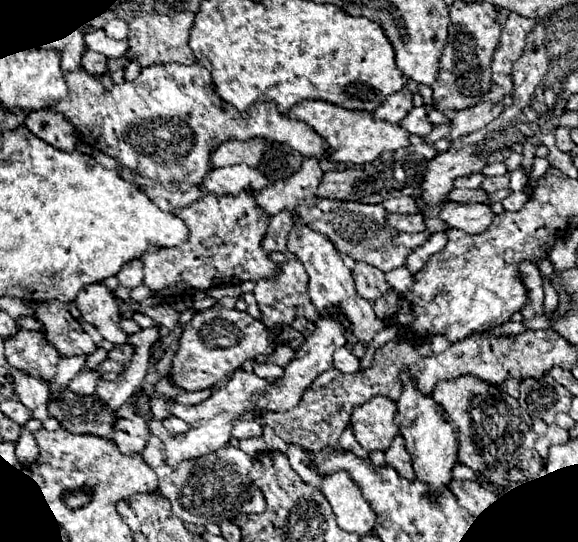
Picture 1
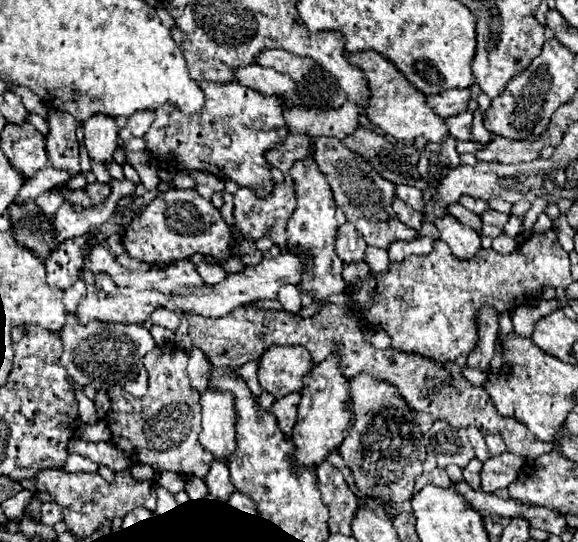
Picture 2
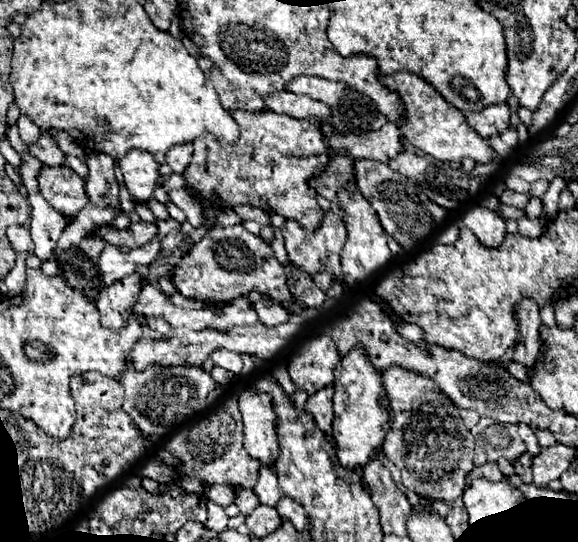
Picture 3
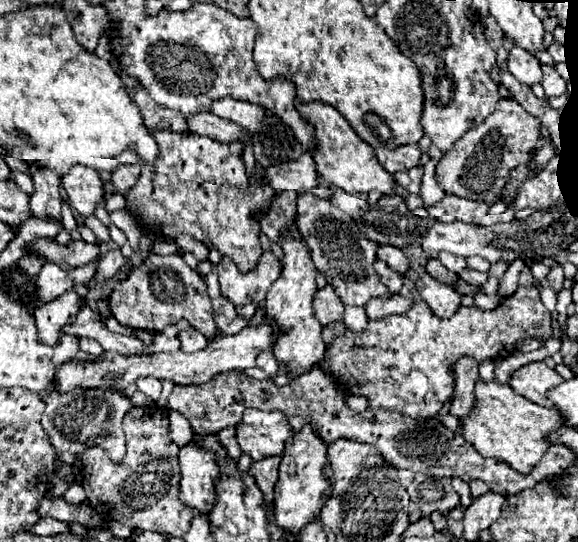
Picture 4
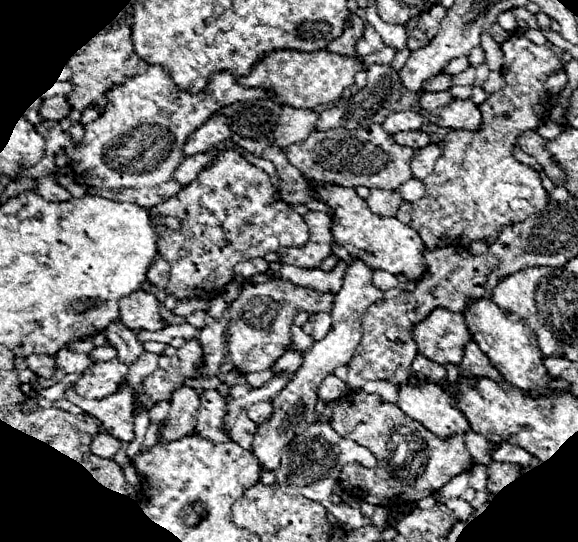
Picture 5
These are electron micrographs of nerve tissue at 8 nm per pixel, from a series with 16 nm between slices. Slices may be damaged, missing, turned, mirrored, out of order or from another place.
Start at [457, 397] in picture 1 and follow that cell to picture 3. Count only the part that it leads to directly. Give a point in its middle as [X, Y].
[433, 449]

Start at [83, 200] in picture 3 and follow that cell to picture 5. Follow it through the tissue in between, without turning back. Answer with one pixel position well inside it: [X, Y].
[101, 380]

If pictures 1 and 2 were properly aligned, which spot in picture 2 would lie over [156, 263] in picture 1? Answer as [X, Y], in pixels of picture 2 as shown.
[164, 123]

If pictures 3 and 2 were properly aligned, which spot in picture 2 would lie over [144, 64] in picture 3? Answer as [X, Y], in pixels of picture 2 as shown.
[116, 30]

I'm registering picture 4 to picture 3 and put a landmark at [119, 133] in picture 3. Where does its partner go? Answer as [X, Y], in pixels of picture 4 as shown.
[38, 147]

